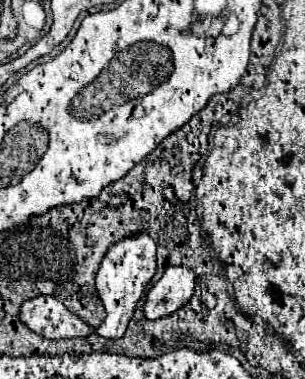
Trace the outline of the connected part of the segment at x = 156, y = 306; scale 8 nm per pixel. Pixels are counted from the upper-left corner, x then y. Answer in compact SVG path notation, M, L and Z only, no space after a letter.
M183 265L167 267L163 277L147 291L143 301L145 319L161 319L191 301L197 287L197 275Z

